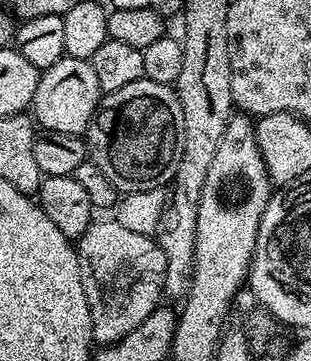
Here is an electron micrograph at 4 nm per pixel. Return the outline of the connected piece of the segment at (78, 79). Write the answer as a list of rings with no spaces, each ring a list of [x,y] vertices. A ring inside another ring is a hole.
[[[65,56],[58,60],[58,64],[41,73],[30,114],[41,131],[84,136],[87,135],[88,126],[92,123],[92,117],[96,115],[101,101],[102,91],[98,84],[98,76],[94,76],[91,61],[87,58]]]

